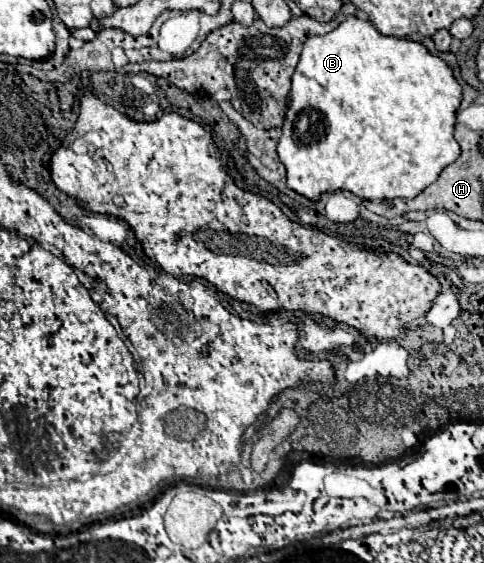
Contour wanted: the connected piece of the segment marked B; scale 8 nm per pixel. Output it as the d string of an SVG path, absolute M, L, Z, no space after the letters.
M355 16L345 18L333 32L325 36L311 36L303 44L303 52L299 58L299 64L291 76L291 92L289 92L289 108L283 122L283 134L277 144L277 154L283 166L287 168L287 188L295 190L301 196L307 196L311 202L317 202L321 194L335 192L335 190L347 190L363 200L389 200L389 198L415 198L419 192L423 192L429 184L433 184L441 170L449 164L453 164L459 158L459 144L453 138L453 126L455 126L455 112L461 102L461 86L453 78L451 68L435 54L429 54L427 48L419 42L405 40L405 38L393 38L383 36L375 30L375 26L367 20L359 20Z

